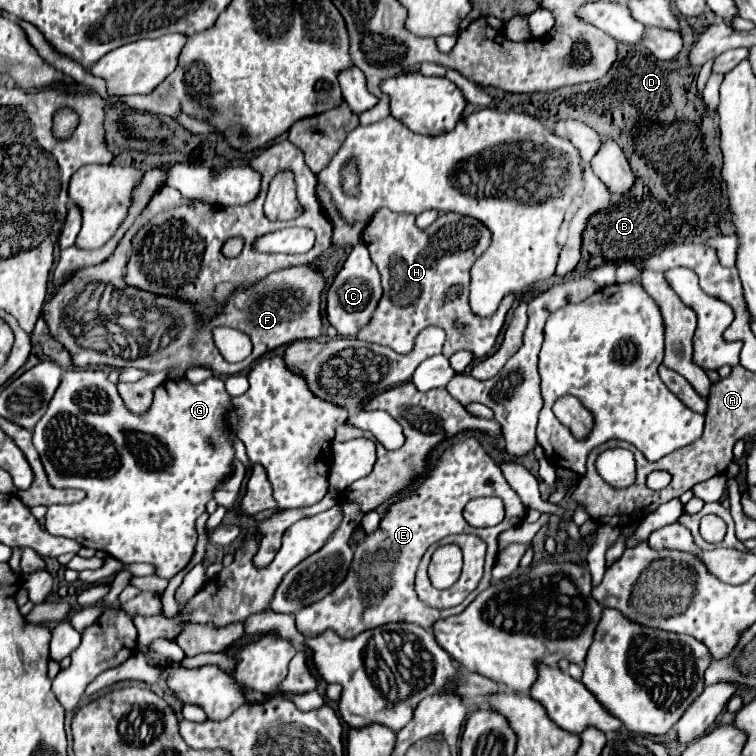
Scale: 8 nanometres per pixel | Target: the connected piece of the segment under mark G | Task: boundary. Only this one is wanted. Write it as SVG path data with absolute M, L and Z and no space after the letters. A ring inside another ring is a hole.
M64 372L60 388L34 428L34 446L52 484L60 488L82 488L86 498L70 506L60 506L60 512L48 512L46 530L78 540L86 548L102 550L124 564L150 562L156 566L160 578L170 580L192 558L198 540L198 516L206 512L206 504L214 498L216 486L232 476L232 440L236 438L230 426L232 414L232 398L224 388L224 380L216 376L202 384L190 384L186 376L166 380L154 390L152 406L142 416L124 406L116 384L112 384L104 372Z

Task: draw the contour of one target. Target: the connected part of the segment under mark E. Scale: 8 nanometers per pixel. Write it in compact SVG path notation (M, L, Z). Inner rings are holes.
M474 438L457 439L442 454L440 464L428 470L428 474L424 474L424 480L406 496L402 496L402 500L396 500L390 506L386 518L382 518L380 528L374 534L366 536L364 544L360 544L360 548L354 550L354 562L344 582L326 598L296 612L296 628L306 638L318 636L326 630L334 630L342 638L354 638L364 630L372 630L390 622L414 622L430 630L436 620L460 614L478 596L478 592L490 586L490 578L492 578L490 572L492 572L492 566L496 560L496 548L498 548L496 538L502 530L514 528L516 524L520 524L524 514L526 514L526 508L520 496L510 488L500 466L486 454L482 445ZM480 496L498 496L504 500L506 516L500 524L492 528L474 528L464 520L462 516L464 506L472 498L480 498ZM460 532L478 534L488 544L480 590L476 590L476 594L470 594L456 608L450 608L450 610L430 608L422 604L418 596L414 594L416 568L420 564L422 554L428 550L430 544L438 542L440 538L448 534L460 534Z

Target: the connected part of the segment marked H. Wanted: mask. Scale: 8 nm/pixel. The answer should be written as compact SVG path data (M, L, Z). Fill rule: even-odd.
M382 208L372 216L364 234L368 236L372 262L376 258L376 268L382 276L384 296L374 312L372 324L358 334L362 342L382 344L398 354L408 354L412 352L420 330L438 326L446 332L446 358L458 350L468 350L474 358L484 358L492 350L516 296L504 297L490 318L480 318L470 310L470 268L490 244L490 232L482 222L462 214L440 214L434 224L420 230L416 228L412 214ZM454 320L460 320L466 326L466 332L460 334Z

